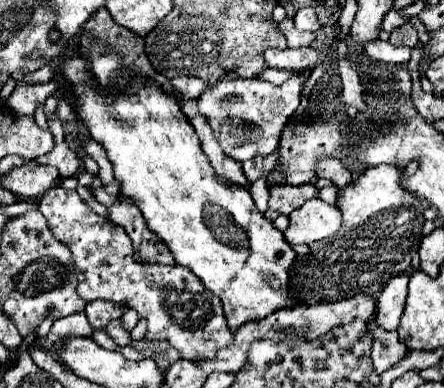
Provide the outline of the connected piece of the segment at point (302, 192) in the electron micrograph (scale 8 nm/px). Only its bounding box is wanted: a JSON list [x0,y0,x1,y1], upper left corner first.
[270,183,318,216]

